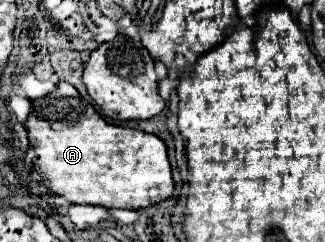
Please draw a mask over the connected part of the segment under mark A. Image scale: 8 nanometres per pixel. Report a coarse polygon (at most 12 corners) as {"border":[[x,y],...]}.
{"border":[[61,82],[25,124],[71,204],[173,196],[165,142],[109,124]]}

